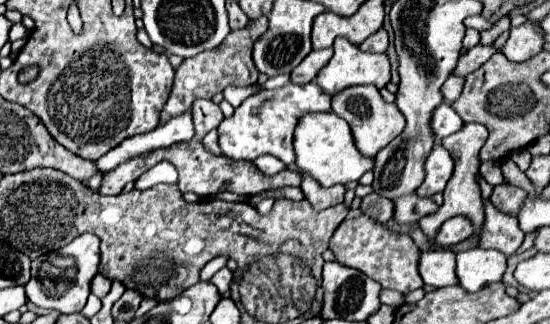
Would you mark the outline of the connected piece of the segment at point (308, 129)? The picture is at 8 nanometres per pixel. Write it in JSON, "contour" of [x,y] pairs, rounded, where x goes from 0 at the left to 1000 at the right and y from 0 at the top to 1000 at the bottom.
{"contour":[[[609,346],[591,352],[558,352],[536,395],[536,469],[540,469],[540,512],[562,531],[587,580],[609,568],[635,568],[649,562],[664,531],[678,525],[682,488],[660,481],[638,420],[635,383],[609,358]]]}

